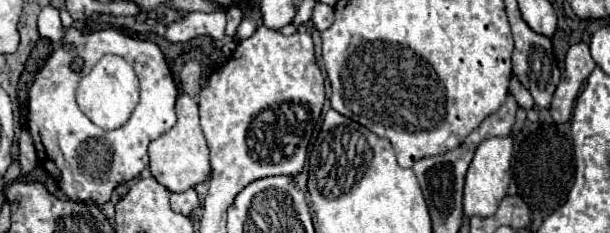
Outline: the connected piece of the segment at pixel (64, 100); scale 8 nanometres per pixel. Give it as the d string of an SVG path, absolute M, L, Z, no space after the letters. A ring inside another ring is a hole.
M76 28L65 31L63 43L73 43L75 49L65 51L59 47L51 53L43 69L37 73L31 89L29 89L29 133L33 143L37 145L37 157L43 161L47 173L57 177L59 189L71 201L93 201L97 205L111 201L113 191L139 177L141 171L149 165L147 147L153 139L173 129L177 123L175 115L175 99L179 95L177 85L173 81L171 69L165 61L161 49L151 41L141 41L130 37L116 28L108 28L84 34ZM83 53L83 61L79 57L71 57L63 65L95 65L107 53L123 57L133 65L137 77L141 77L141 99L129 121L113 131L105 131L97 127L91 119L83 115L83 111L75 103L75 83L77 75L69 75L63 65L57 65L57 55L77 55Z

